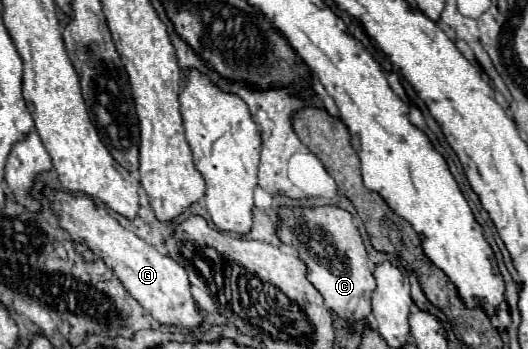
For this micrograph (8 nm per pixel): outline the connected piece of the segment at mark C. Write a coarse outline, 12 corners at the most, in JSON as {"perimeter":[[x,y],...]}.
{"perimeter":[[287,210],[279,238],[353,324],[375,278],[349,212]]}

